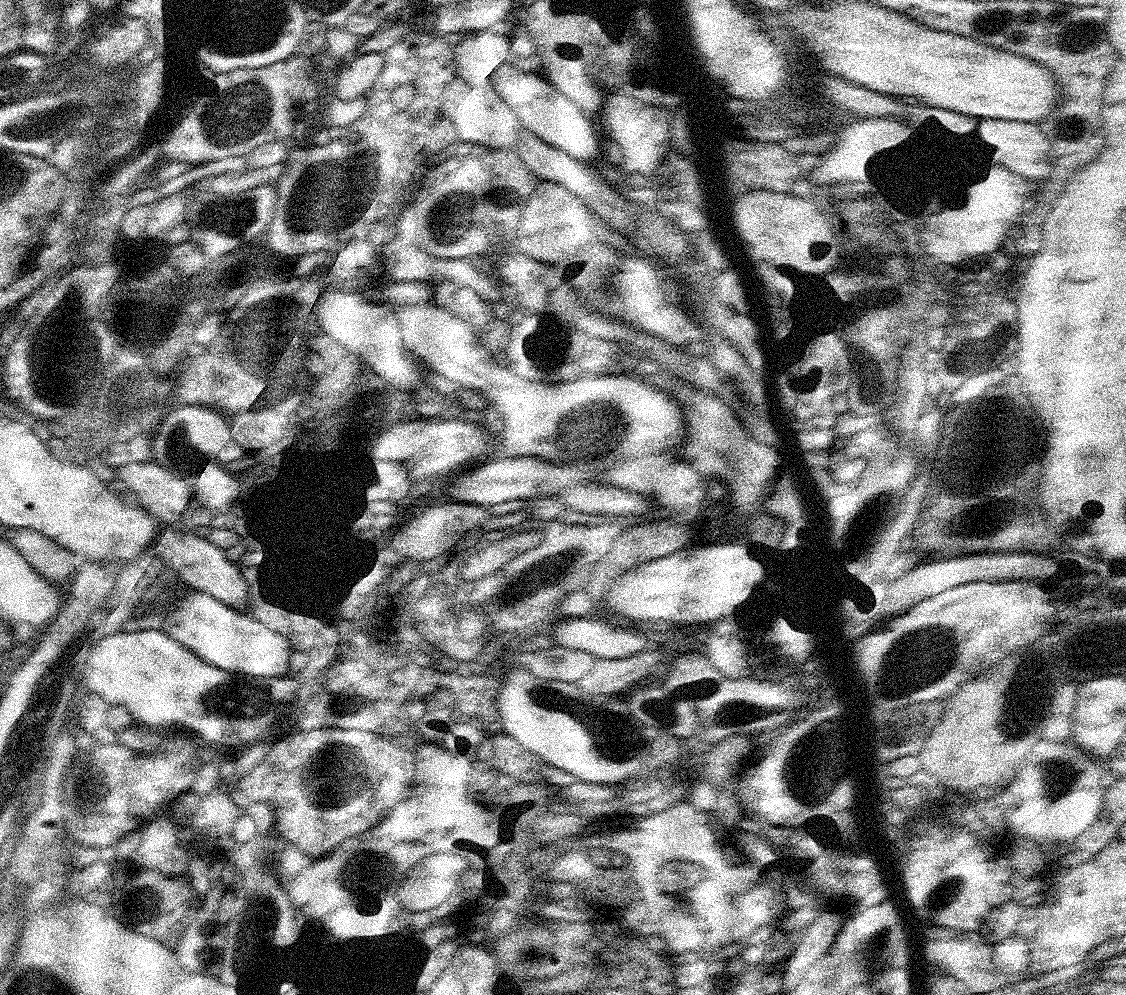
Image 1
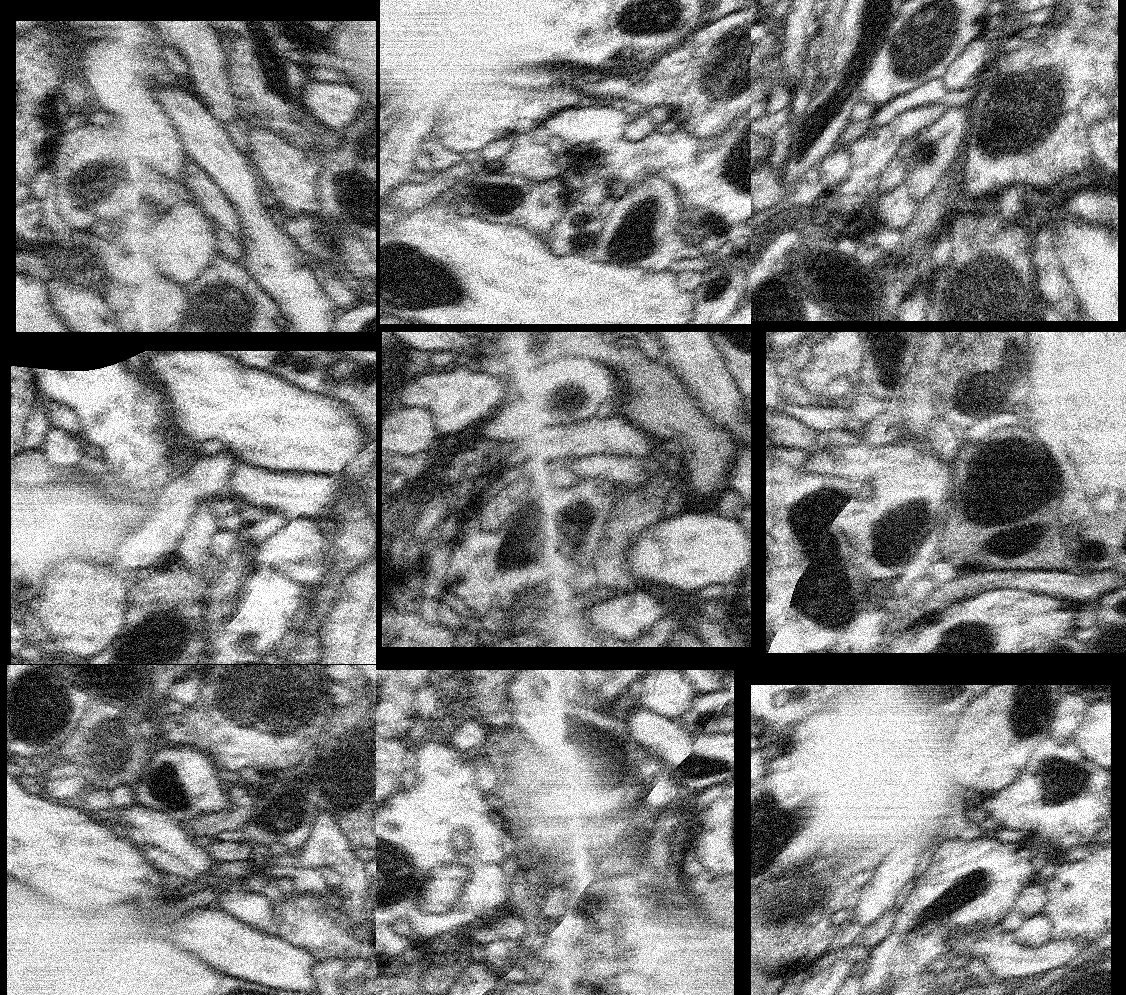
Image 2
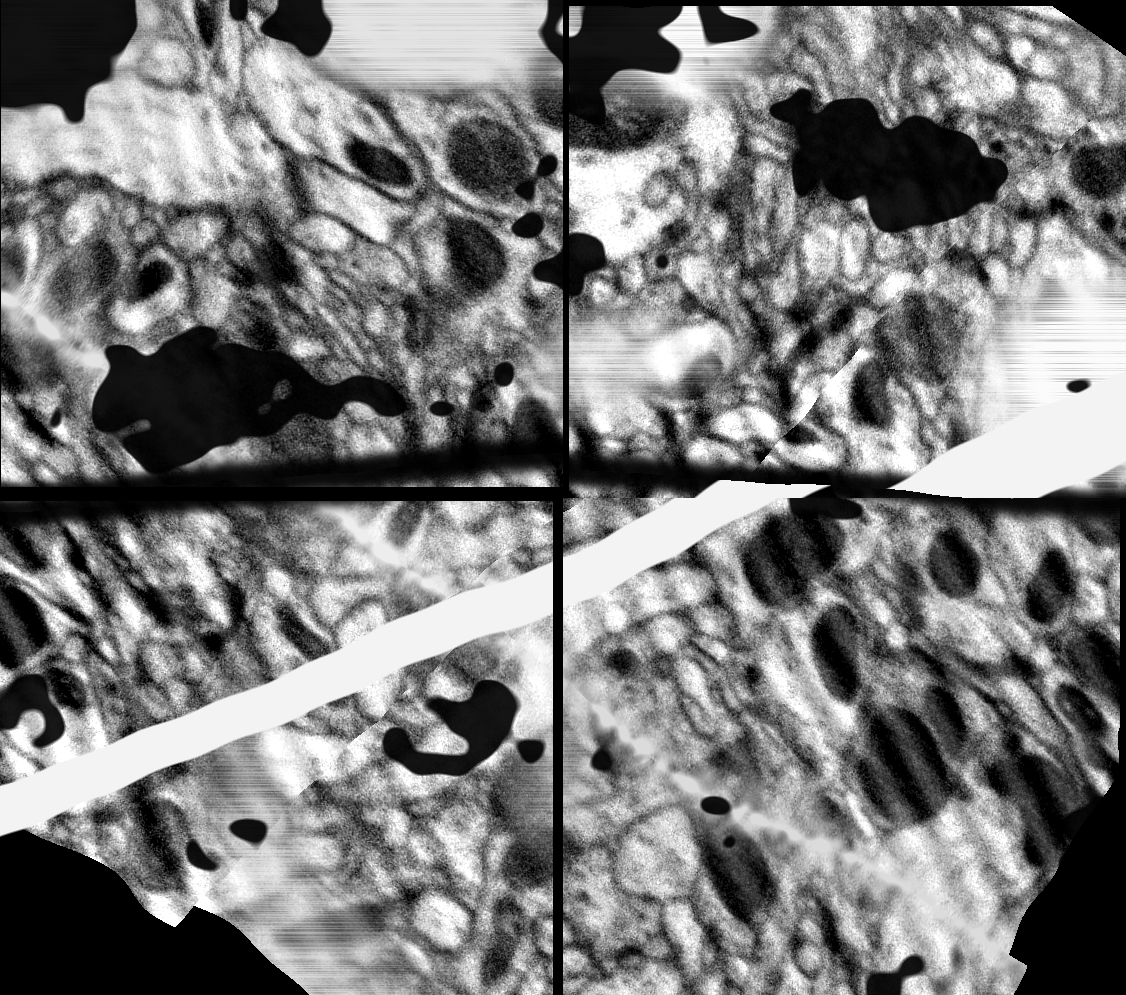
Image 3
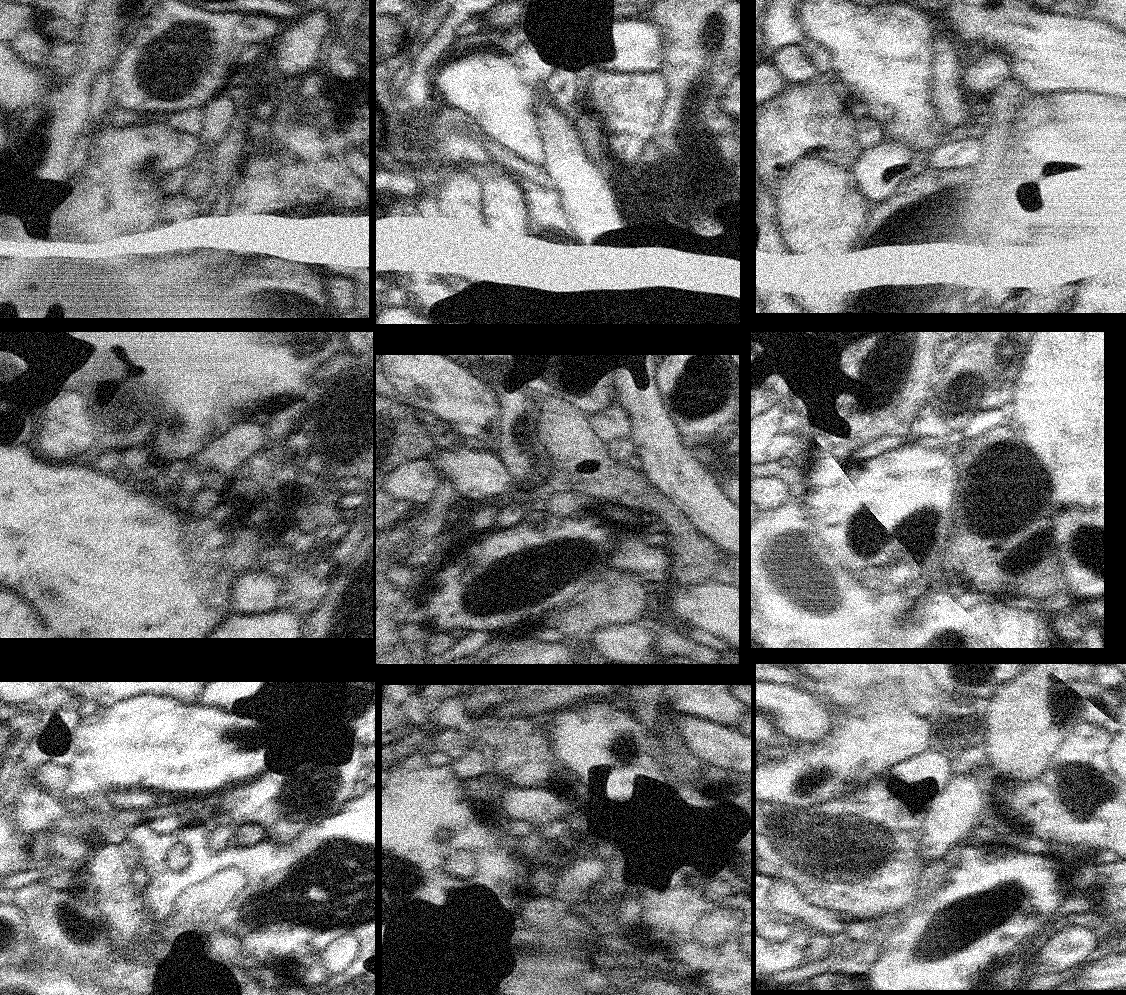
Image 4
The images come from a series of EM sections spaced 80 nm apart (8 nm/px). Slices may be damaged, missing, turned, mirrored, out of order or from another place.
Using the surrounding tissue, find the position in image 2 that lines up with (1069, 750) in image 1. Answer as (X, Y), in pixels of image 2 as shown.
(1075, 758)

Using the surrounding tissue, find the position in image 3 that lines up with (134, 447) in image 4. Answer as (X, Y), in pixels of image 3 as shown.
(139, 242)

